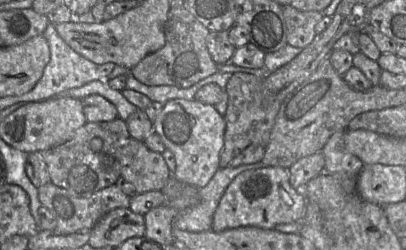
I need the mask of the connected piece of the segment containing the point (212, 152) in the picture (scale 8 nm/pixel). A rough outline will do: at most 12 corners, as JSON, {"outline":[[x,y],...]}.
{"outline":[[195,99],[164,103],[155,131],[171,177],[202,188],[220,168],[225,120]]}

